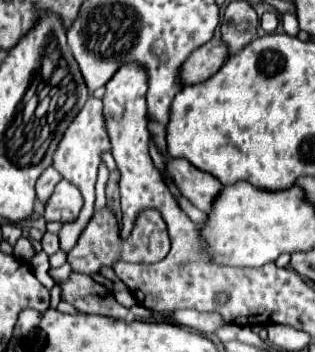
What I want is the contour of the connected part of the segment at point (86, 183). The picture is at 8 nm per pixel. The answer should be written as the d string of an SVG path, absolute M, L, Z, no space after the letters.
M88 97L86 105L82 107L82 111L74 117L74 121L70 123L70 127L64 131L64 137L54 153L54 161L52 167L68 181L76 183L84 195L84 205L79 213L76 221L64 224L58 233L60 239L60 249L67 253L76 244L79 235L88 225L92 211L94 211L94 185L96 185L96 173L98 173L98 165L100 165L100 153L108 151L110 143L104 131L104 119L102 119L102 101L96 97Z

